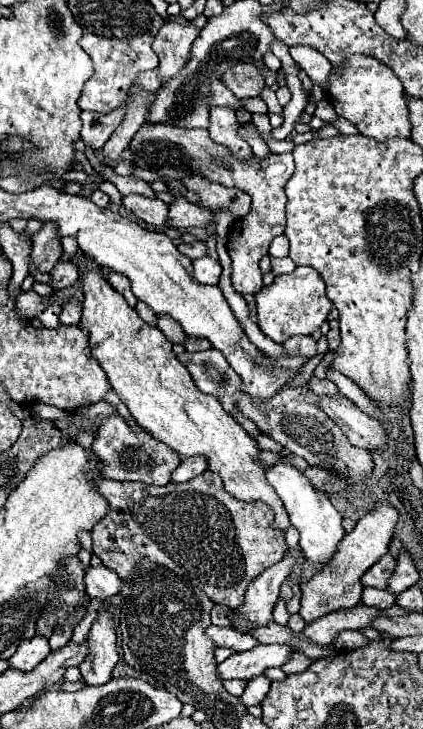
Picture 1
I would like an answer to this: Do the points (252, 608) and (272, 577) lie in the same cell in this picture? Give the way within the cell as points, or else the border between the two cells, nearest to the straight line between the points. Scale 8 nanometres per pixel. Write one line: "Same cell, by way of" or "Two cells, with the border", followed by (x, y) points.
Same cell, by way of (262, 591)

